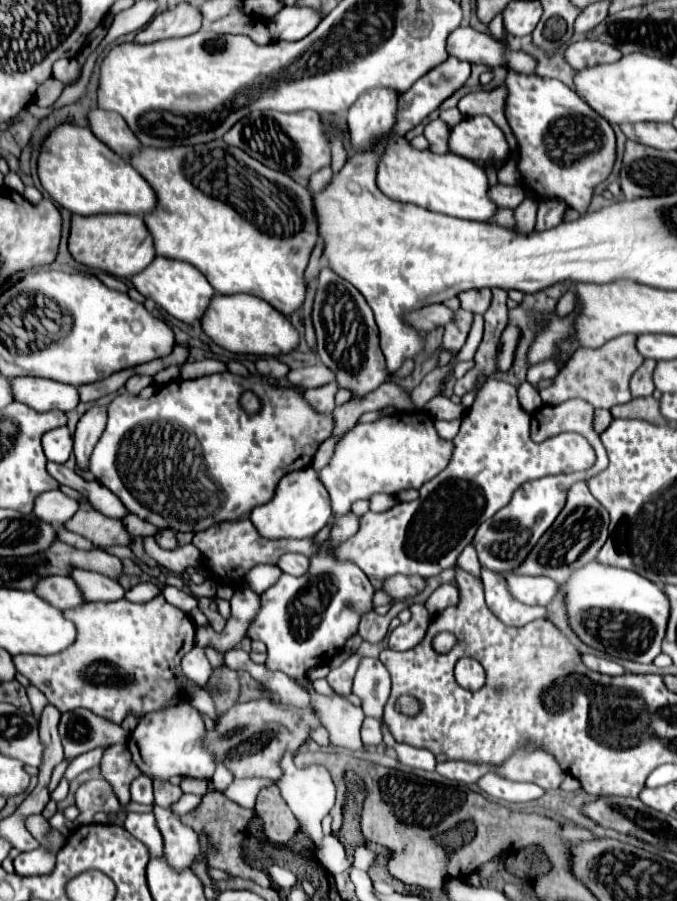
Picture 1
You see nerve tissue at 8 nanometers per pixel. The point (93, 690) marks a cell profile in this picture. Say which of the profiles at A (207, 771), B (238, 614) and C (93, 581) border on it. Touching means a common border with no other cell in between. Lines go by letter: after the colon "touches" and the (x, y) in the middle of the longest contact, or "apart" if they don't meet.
A: touches (163, 710)
B: touches (195, 634)
C: touches (105, 601)

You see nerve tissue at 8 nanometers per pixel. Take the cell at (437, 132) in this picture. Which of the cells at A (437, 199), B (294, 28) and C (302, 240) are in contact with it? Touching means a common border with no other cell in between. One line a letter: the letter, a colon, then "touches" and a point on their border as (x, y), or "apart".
A: touches (436, 153)
B: apart
C: apart

